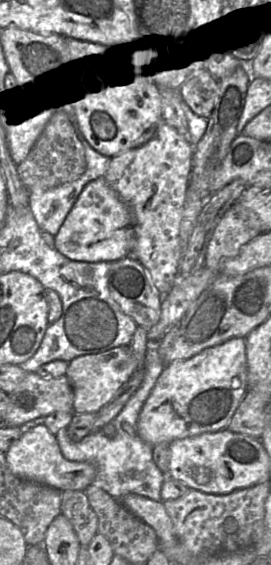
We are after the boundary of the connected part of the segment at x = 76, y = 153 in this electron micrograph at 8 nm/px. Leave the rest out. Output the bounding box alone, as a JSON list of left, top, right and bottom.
[18,109,87,194]

